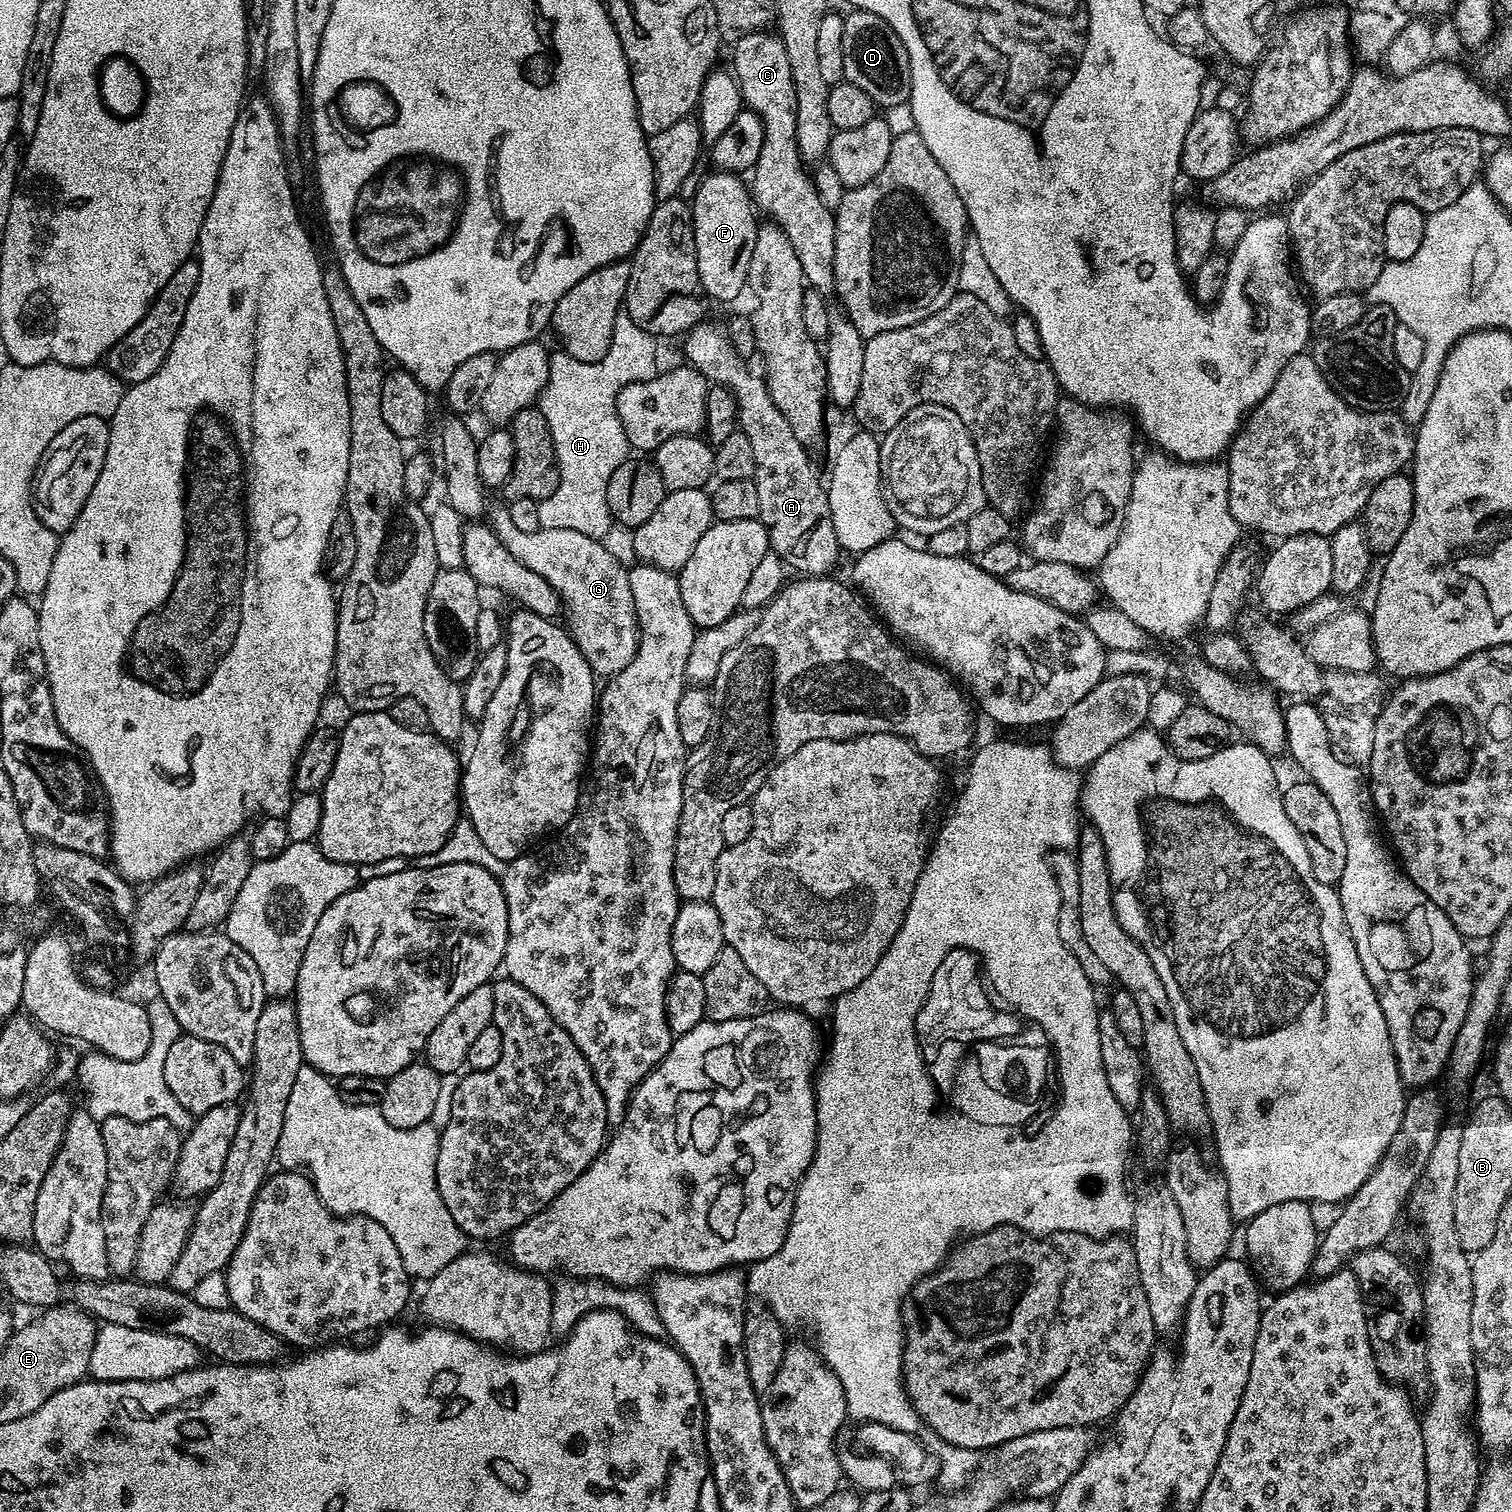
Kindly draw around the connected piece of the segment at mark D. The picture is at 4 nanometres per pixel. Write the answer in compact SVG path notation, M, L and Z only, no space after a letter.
M849 11L844 16L842 26L842 66L844 80L859 86L870 94L872 103L884 108L907 105L912 98L912 79L910 78L910 54L902 46L902 38L890 30L890 26L878 14Z

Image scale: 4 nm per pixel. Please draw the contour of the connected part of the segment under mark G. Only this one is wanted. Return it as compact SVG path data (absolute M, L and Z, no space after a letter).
M501 506L492 512L490 527L496 536L514 554L514 558L534 574L542 574L546 582L560 595L563 611L568 612L568 624L566 631L573 642L582 650L582 658L592 667L593 673L600 678L617 676L634 658L640 641L640 627L634 610L634 594L630 594L630 578L628 568L620 565L620 560L597 537L578 534L578 530L550 530L540 527L537 532L518 530L514 522L510 522L510 514L507 507Z

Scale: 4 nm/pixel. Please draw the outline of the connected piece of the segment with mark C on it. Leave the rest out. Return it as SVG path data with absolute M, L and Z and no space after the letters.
M748 30L739 37L732 48L732 66L736 84L747 111L756 112L762 118L764 137L762 154L750 170L752 203L764 212L771 223L776 224L790 238L798 262L802 262L805 281L815 291L825 294L835 289L834 282L834 234L836 217L823 205L813 184L809 169L798 154L796 141L796 99L794 78L790 78L790 62L786 58L786 46L779 35L768 30Z

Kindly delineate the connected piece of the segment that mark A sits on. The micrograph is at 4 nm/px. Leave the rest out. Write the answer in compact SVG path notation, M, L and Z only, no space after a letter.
M701 322L695 324L683 337L684 356L689 365L697 368L704 375L704 379L716 386L727 386L736 400L738 410L739 431L746 434L750 441L750 447L754 450L754 474L752 481L758 486L758 510L759 521L768 531L768 542L771 551L775 552L789 569L797 568L797 573L808 576L827 577L828 572L836 564L836 559L842 556L842 549L838 542L838 534L834 534L834 518L830 518L830 502L828 501L827 487L816 477L816 470L812 466L809 449L794 434L790 422L778 406L774 406L774 400L770 398L768 386L763 375L755 376L747 368L745 361L736 353L732 341L729 340L727 331L716 324Z

